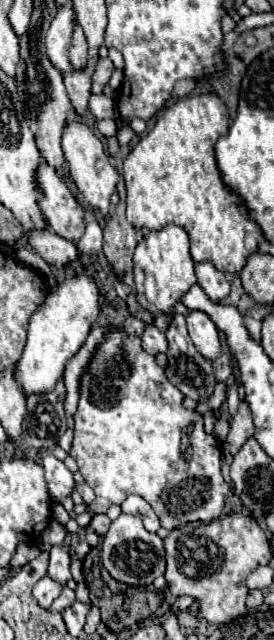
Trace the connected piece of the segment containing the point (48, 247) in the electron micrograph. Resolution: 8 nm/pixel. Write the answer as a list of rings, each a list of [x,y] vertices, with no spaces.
[[[37,229],[27,233],[29,245],[49,263],[55,265],[57,269],[63,269],[65,265],[73,263],[79,259],[81,251],[77,249],[75,243],[59,237],[57,233],[51,233],[51,229]]]

